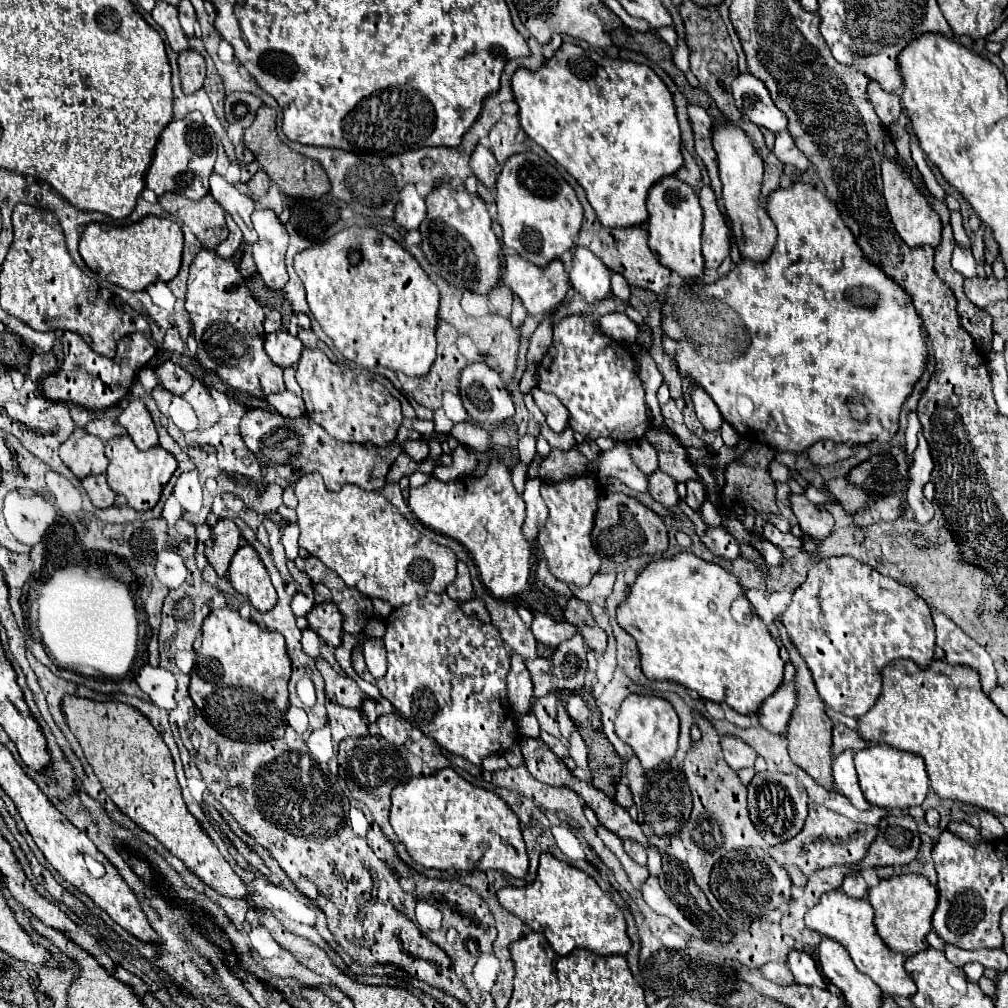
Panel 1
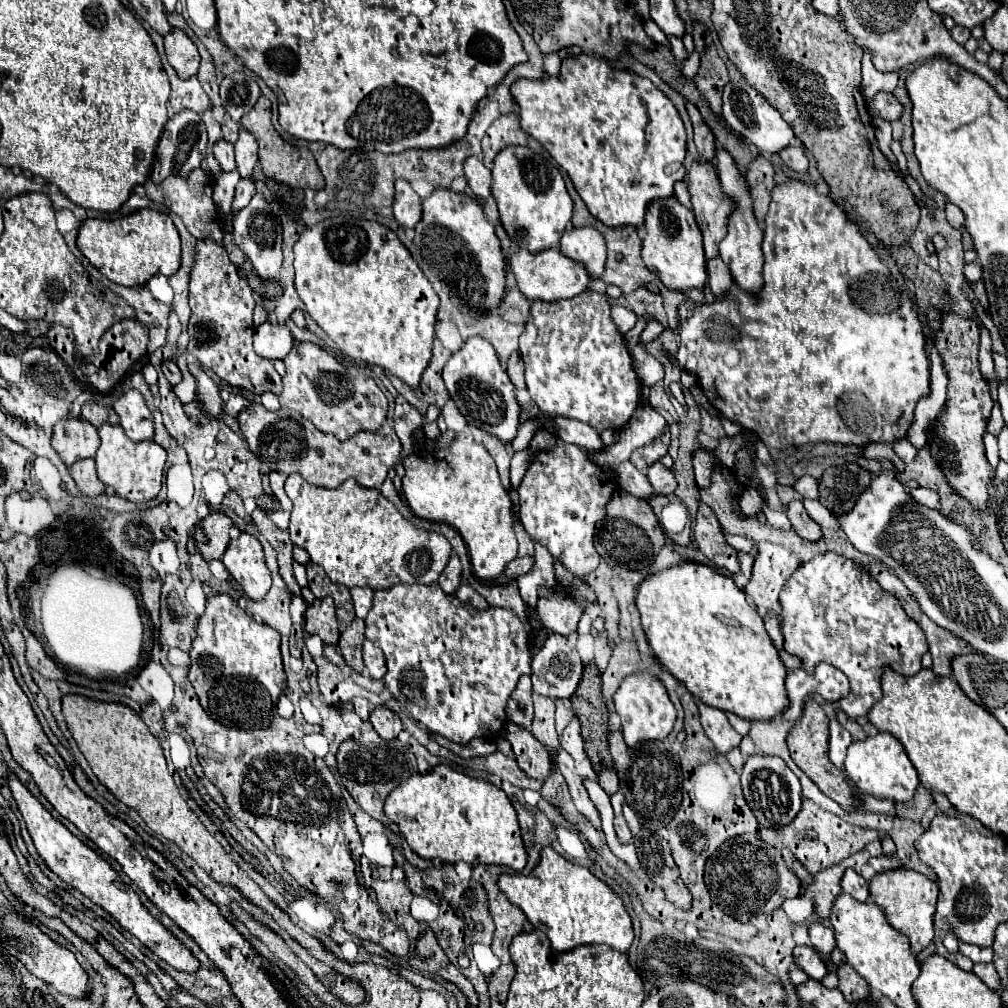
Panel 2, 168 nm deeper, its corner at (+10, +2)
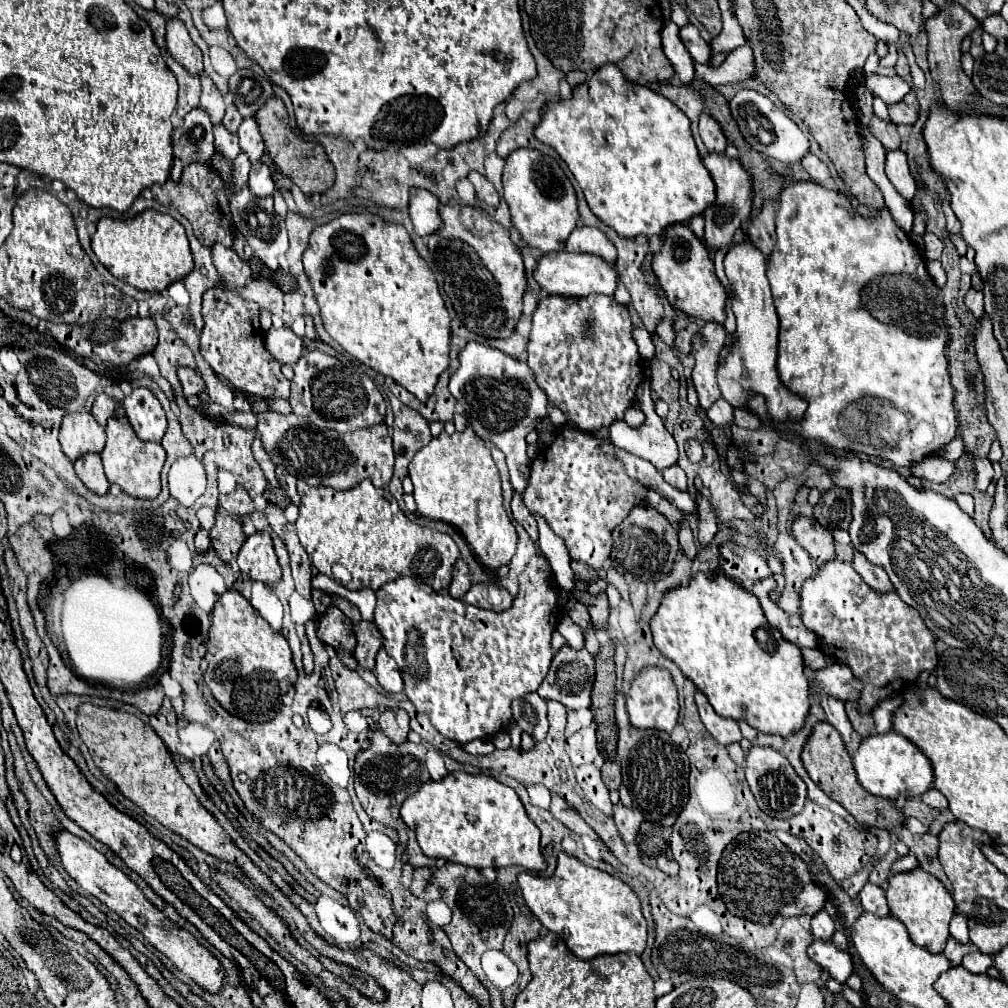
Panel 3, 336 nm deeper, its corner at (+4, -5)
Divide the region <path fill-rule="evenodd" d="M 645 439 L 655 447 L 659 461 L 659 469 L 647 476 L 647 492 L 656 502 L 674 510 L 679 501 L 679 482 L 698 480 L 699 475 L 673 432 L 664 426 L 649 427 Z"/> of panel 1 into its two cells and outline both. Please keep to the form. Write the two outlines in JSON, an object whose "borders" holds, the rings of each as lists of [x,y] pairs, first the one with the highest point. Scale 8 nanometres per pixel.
{"borders":[[[[664,426],[649,427],[645,439],[657,451],[659,470],[671,475],[677,485],[679,485],[679,482],[699,479],[699,475],[696,474],[689,462],[687,450],[681,445],[673,432],[665,429]]],[[[656,470],[650,476],[647,476],[647,492],[656,501],[674,510],[679,501],[678,485],[671,475]]]]}

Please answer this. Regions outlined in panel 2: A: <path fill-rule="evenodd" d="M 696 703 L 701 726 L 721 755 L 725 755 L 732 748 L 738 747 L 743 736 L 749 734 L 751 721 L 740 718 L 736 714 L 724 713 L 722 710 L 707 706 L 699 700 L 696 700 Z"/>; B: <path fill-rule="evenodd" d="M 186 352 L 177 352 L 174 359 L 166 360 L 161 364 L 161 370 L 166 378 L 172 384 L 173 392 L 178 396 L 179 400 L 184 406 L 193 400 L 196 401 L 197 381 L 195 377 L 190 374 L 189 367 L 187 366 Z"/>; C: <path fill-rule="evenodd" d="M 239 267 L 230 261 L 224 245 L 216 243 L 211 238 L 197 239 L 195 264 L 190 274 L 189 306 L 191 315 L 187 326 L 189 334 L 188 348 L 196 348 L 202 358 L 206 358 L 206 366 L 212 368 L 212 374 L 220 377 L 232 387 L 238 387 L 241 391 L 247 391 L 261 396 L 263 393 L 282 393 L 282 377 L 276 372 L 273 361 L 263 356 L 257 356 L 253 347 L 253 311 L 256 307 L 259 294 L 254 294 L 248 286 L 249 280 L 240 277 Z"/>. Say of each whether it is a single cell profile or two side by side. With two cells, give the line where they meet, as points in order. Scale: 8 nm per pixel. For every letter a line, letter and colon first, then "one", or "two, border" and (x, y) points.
A: two, border (727, 713), (727, 720), (742, 737)
B: two, border (175, 360), (175, 364), (182, 376), (172, 386)
C: one

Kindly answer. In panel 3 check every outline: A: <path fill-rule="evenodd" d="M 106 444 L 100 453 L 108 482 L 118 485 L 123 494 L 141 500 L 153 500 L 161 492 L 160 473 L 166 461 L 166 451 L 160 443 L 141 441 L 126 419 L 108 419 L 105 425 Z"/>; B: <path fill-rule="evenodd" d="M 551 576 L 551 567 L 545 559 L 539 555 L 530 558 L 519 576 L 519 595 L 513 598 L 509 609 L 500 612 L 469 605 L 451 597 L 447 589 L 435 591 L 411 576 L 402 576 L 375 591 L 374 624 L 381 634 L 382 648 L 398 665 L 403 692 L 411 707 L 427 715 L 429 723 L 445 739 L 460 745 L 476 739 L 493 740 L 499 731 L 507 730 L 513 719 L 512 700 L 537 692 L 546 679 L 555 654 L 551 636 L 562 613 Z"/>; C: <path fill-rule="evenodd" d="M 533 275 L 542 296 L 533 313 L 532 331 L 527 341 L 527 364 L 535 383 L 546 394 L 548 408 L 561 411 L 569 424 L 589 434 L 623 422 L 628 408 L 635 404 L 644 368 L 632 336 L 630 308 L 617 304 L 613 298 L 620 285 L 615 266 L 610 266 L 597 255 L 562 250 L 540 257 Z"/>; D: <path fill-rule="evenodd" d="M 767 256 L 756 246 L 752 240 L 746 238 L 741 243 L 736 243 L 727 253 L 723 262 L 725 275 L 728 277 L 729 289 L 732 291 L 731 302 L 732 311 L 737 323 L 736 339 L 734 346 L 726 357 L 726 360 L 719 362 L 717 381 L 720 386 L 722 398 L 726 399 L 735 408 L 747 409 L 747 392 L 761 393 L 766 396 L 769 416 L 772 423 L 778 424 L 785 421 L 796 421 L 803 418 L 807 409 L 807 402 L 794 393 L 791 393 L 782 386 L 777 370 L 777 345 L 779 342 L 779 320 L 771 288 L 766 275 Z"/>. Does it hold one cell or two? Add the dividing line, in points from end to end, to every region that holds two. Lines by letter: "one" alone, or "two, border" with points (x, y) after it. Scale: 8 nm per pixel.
A: one
B: one
C: two, border (542, 296), (579, 297), (593, 293), (603, 293), (612, 296)
D: one

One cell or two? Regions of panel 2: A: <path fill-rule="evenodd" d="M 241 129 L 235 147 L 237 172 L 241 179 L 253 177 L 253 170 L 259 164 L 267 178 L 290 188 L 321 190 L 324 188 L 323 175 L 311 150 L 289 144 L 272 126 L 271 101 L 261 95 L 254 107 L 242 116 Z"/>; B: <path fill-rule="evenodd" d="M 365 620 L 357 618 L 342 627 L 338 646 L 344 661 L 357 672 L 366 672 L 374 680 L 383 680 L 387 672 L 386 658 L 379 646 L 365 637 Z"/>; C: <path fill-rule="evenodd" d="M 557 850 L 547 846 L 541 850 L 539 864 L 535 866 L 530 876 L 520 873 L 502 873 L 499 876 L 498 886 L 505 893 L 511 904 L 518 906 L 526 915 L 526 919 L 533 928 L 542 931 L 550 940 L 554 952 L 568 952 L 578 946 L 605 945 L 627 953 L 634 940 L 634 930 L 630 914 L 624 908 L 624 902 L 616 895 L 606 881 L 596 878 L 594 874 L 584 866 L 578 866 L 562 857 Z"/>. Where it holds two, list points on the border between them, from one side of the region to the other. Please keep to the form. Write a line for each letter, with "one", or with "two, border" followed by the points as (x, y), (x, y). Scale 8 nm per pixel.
A: two, border (241, 127), (247, 129), (257, 141), (256, 155), (258, 163)
B: two, border (366, 639), (362, 644), (362, 658), (366, 671)
C: one

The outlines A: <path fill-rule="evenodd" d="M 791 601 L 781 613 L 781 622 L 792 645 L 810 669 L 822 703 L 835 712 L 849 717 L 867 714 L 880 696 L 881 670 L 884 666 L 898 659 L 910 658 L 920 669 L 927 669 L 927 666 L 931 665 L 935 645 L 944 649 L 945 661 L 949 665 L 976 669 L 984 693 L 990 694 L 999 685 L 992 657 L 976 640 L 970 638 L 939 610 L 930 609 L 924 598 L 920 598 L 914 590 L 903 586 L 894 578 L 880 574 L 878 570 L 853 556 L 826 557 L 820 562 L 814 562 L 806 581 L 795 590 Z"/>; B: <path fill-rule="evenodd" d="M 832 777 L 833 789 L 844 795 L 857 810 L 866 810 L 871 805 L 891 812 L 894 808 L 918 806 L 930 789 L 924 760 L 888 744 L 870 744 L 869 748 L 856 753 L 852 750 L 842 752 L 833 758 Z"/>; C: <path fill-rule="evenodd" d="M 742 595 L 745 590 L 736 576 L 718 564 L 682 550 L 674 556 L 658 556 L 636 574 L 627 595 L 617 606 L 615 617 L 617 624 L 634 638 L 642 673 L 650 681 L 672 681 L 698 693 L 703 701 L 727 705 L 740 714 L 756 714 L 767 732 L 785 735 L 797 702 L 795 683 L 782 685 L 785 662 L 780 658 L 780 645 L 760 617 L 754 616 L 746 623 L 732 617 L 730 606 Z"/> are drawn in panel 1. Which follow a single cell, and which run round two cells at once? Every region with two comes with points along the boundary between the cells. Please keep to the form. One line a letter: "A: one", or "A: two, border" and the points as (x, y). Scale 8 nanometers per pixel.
A: two, border (931, 609), (930, 615), (934, 624), (935, 644)
B: two, border (854, 752), (852, 761), (858, 785), (861, 794), (870, 804)
C: two, border (781, 685), (758, 707), (755, 713)

